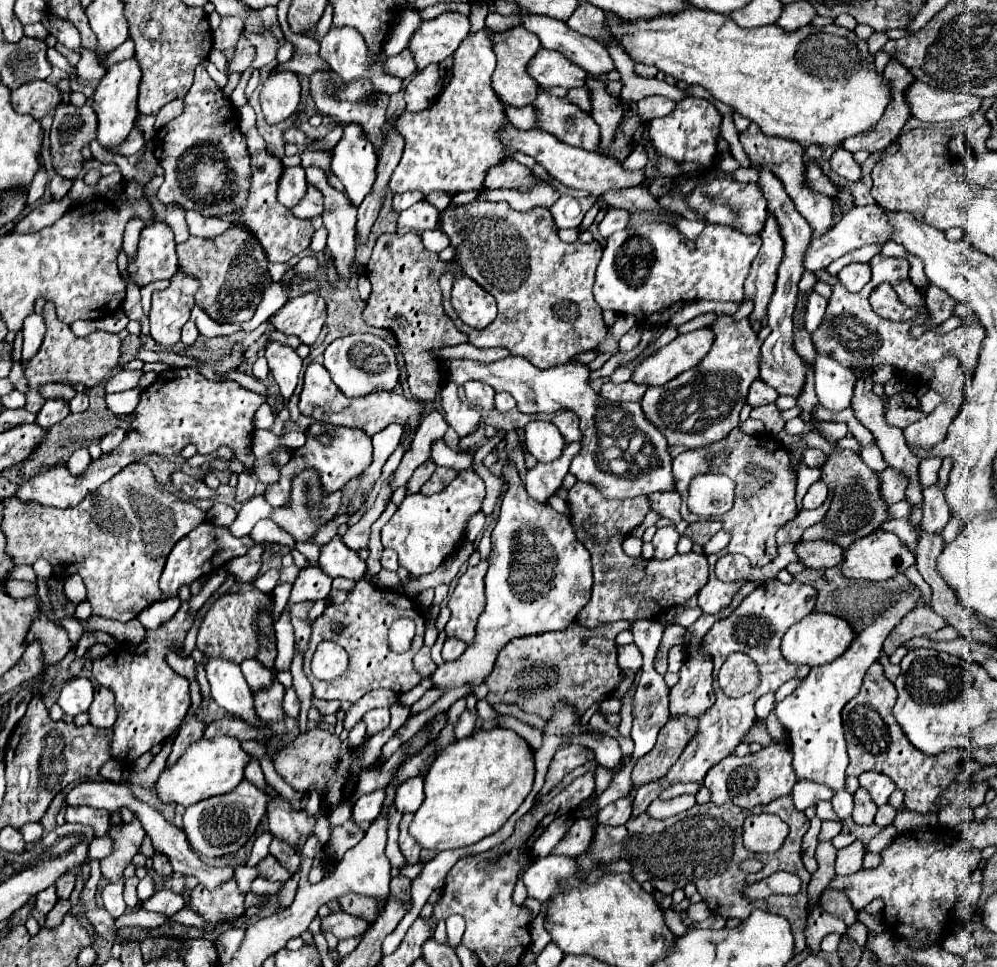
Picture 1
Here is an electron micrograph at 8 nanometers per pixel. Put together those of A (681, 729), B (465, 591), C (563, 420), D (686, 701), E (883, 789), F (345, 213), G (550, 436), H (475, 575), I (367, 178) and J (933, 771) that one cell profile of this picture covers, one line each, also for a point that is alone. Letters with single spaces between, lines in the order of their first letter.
A
B H
C
D
E
F
G
I
J

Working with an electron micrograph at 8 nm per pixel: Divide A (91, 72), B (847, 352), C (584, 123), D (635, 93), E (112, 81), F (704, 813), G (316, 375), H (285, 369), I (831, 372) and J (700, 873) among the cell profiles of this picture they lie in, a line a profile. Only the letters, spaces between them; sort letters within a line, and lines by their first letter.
A
B
C
D
E
F J
G
H
I

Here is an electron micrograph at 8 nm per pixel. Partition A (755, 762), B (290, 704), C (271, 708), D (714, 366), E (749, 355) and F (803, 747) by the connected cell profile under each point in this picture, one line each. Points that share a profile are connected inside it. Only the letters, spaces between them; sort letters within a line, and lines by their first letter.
A
B
C
D E
F

